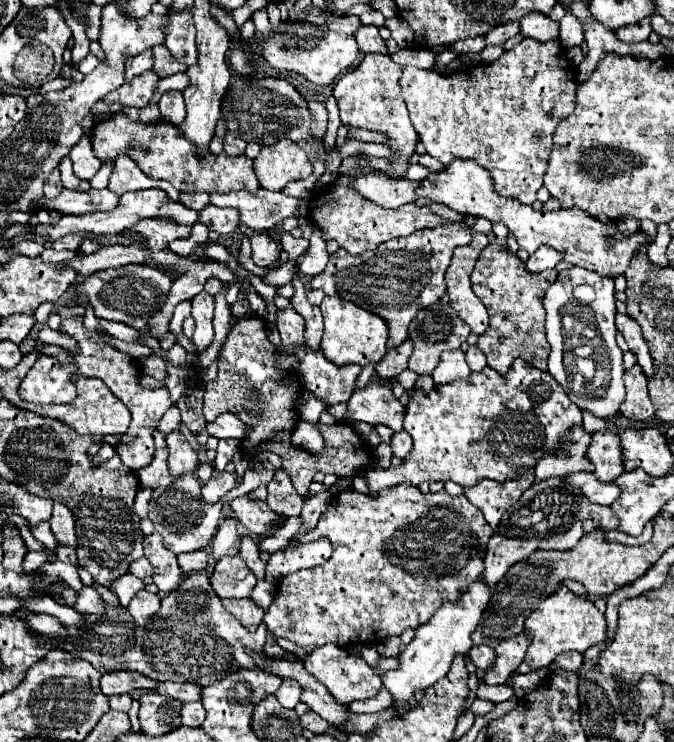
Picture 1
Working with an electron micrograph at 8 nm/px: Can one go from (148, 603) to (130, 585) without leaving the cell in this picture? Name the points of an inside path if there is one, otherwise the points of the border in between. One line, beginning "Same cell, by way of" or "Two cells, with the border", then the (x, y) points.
Two cells, with the border (126, 609), (128, 607), (128, 604), (132, 601), (132, 598), (134, 598), (134, 596), (136, 596), (136, 594), (138, 594), (140, 590), (144, 589)

